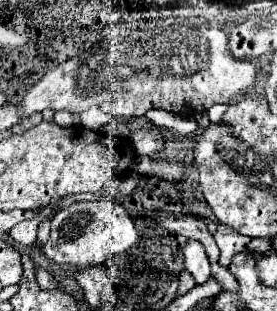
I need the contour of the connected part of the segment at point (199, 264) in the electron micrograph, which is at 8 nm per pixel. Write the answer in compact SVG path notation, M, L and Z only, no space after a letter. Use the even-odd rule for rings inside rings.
M188 240L184 246L184 266L194 276L196 284L206 284L210 280L210 262L200 242Z

